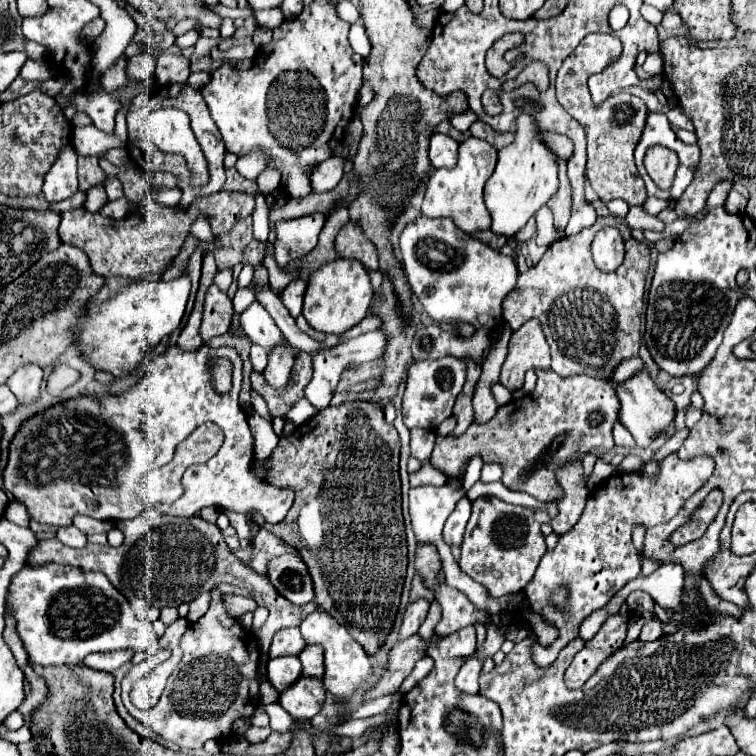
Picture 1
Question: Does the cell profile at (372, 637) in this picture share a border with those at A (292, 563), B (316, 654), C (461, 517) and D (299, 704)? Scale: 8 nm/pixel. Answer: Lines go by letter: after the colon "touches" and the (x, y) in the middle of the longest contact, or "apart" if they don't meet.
A: touches (309, 575)
B: apart
C: apart
D: apart

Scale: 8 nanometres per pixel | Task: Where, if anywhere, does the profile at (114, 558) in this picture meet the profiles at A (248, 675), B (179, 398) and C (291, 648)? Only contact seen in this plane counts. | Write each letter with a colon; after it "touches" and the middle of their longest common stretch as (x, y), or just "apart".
A: touches (255, 643)
B: touches (183, 516)
C: touches (276, 631)

